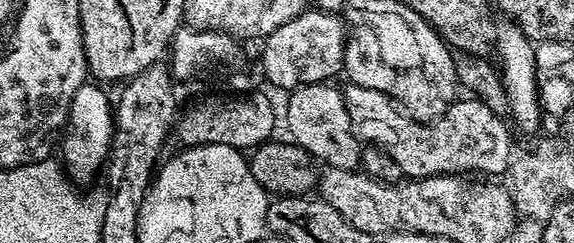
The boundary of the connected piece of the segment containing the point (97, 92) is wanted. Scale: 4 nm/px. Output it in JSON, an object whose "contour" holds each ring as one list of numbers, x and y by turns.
{"contour":[[97,82,83,83,70,102,70,112,66,115,66,126,62,139,60,162,69,178,75,184,86,183,98,171,101,163,107,162,114,141,114,113,112,99,109,99]]}

